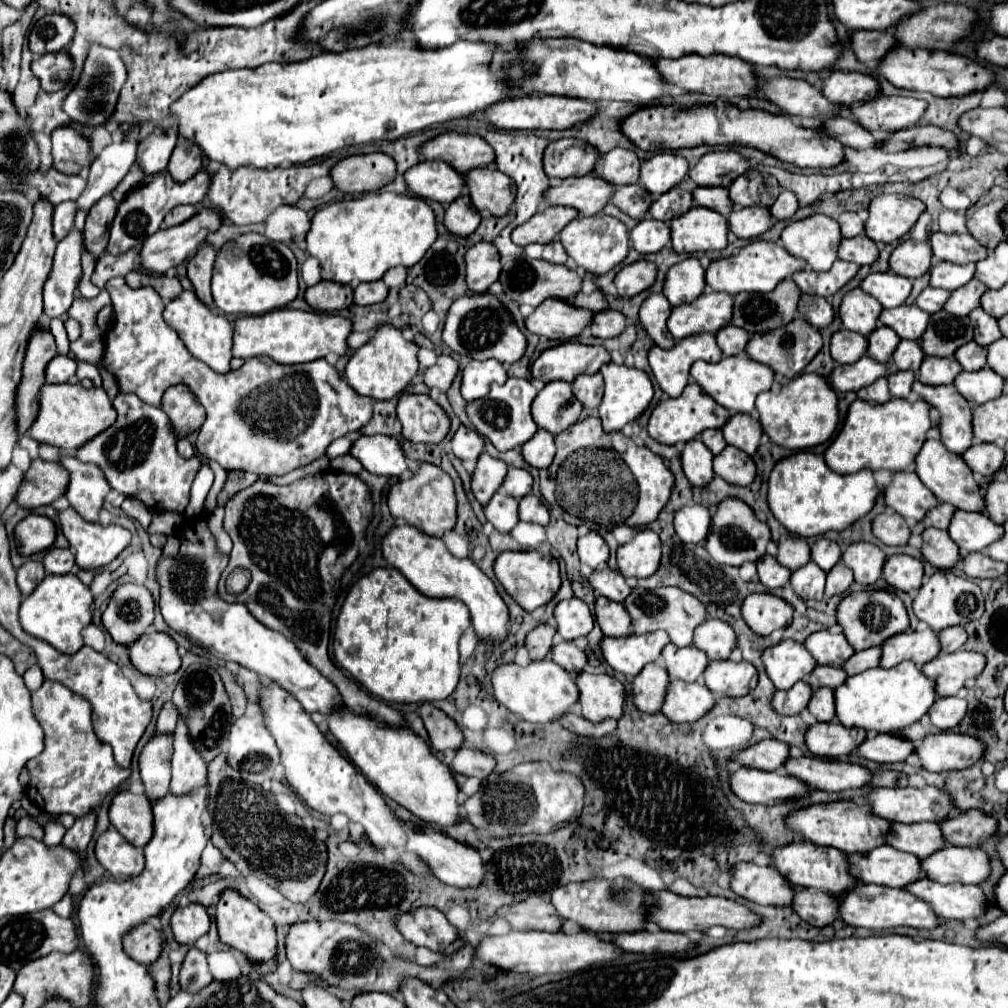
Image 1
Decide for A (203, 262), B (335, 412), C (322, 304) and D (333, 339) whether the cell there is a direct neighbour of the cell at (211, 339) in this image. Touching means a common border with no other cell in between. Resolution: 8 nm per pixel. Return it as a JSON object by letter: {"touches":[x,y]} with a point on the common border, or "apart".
{"A":{"touches":[201,300]},"B":{"touches":[187,348]},"C":"apart","D":{"touches":[232,339]}}

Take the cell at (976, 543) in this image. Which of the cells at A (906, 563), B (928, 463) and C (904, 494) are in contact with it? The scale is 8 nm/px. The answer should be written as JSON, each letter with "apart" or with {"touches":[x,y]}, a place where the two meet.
{"A":"apart","B":{"touches":[970,511]},"C":"apart"}

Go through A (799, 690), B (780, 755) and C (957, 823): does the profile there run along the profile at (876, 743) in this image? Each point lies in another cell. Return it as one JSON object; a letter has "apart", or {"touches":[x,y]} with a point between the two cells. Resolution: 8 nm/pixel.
{"A":"apart","B":"apart","C":"apart"}

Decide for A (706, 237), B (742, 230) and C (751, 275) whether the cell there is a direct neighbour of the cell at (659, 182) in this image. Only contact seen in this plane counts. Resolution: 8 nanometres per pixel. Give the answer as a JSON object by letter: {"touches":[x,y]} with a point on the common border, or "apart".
{"A":"apart","B":"apart","C":"apart"}

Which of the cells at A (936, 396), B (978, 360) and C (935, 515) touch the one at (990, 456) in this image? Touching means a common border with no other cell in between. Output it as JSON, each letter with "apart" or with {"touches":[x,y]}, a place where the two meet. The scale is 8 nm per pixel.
{"A":{"touches":[968,449]},"B":"apart","C":"apart"}

